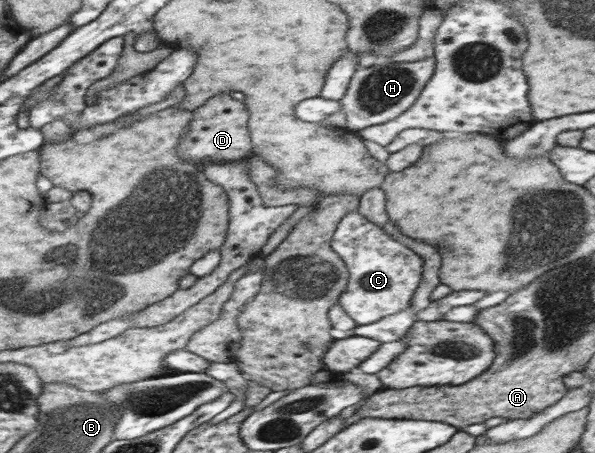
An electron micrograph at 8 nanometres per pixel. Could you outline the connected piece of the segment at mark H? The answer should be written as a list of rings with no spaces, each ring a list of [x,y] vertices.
[[[432,56],[416,62],[378,62],[372,67],[358,68],[350,80],[344,97],[340,100],[346,114],[346,128],[350,131],[362,130],[396,119],[409,111],[421,97],[425,85],[432,79],[436,65],[436,58]]]

